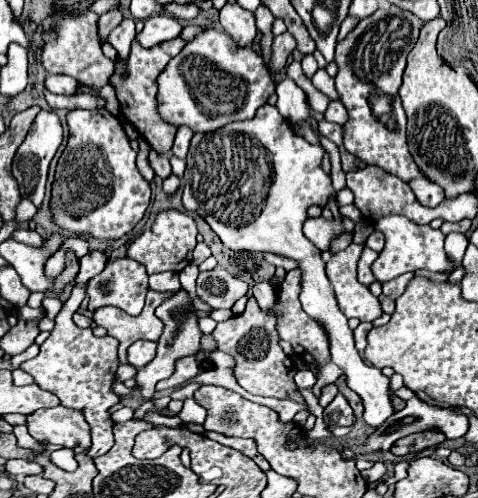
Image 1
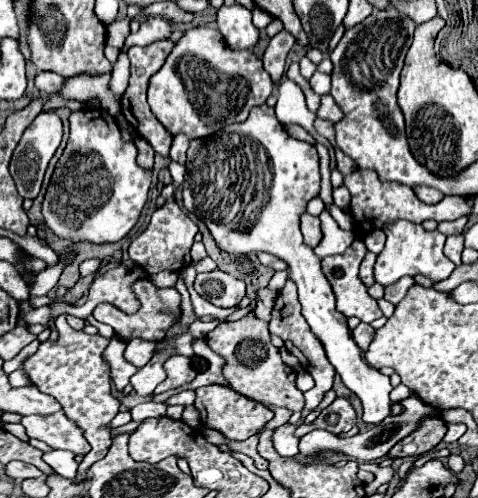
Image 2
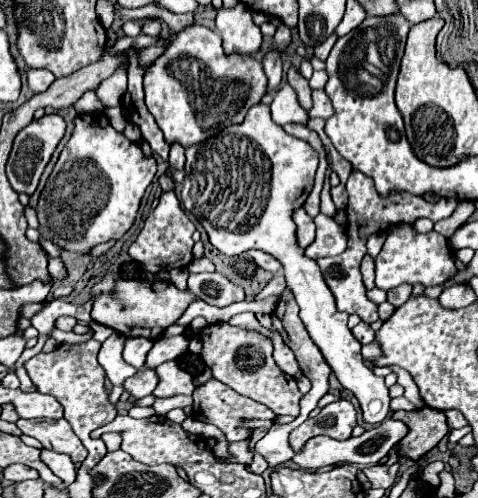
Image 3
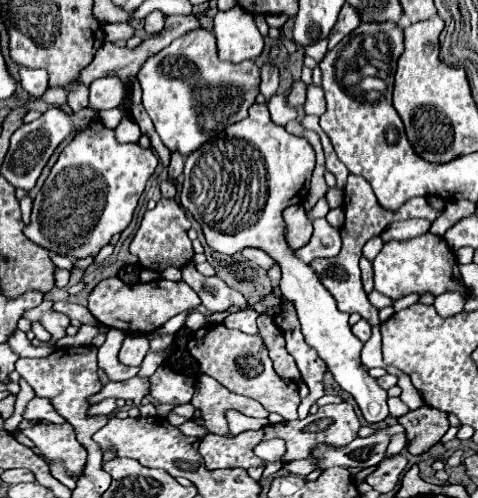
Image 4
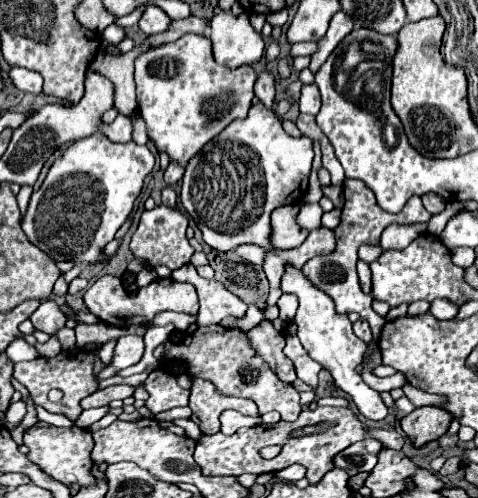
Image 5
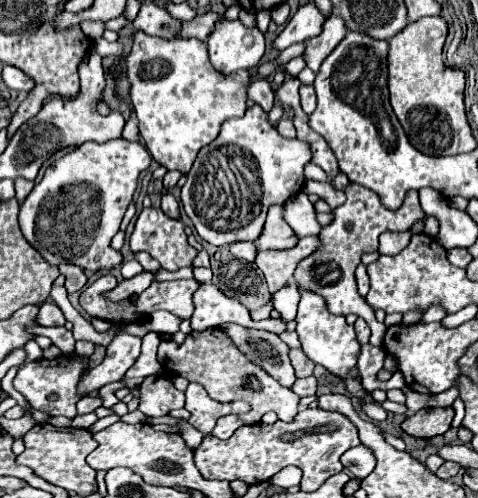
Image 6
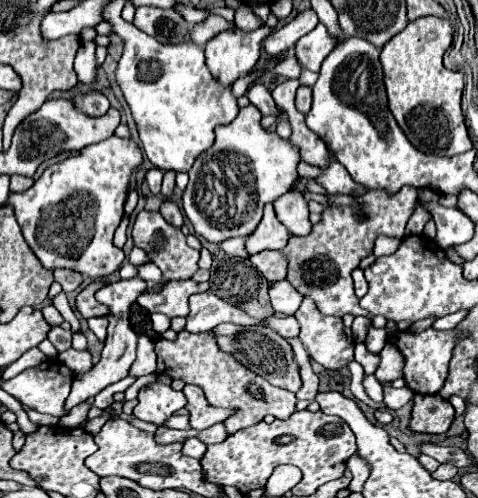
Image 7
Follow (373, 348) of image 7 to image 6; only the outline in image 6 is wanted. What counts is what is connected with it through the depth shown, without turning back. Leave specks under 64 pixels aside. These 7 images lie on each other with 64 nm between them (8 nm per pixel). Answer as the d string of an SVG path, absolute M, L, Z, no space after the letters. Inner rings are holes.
M348 184L346 186L346 202L342 206L338 206L334 210L334 222L330 226L324 226L320 230L320 238L322 238L322 246L310 254L308 258L304 258L296 272L294 272L294 278L296 278L296 284L300 288L308 288L312 292L320 292L320 296L326 298L328 302L328 310L332 314L356 314L356 316L362 316L371 330L371 336L369 342L373 346L382 346L382 338L384 338L384 332L386 332L386 326L384 322L378 322L376 316L374 316L374 308L368 306L366 298L362 298L358 294L358 288L356 288L356 278L354 278L354 270L356 266L360 264L360 256L362 252L368 252L368 250L376 250L378 248L378 236L386 230L410 230L416 222L422 222L426 220L426 214L424 210L420 208L420 202L418 202L418 192L408 192L404 204L400 210L392 212L392 210L386 210L376 192L364 188L362 184Z

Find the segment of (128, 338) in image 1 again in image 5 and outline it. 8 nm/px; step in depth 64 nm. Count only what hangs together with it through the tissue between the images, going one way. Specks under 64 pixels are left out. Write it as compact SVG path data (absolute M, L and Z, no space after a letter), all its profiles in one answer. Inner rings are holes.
M102 276L98 278L84 294L84 302L86 308L102 322L112 324L112 326L120 326L120 328L128 328L128 326L142 326L148 324L158 312L190 312L196 314L198 312L198 296L196 296L196 288L192 284L180 284L174 280L154 280L152 284L138 288L136 292L128 292L120 278L116 276Z

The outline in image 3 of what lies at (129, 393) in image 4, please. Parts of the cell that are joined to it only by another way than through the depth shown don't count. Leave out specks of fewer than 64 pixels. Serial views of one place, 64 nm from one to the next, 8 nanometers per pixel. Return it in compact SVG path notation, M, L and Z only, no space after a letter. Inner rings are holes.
M142 368L132 378L126 380L124 390L128 390L136 400L140 400L140 398L152 394L154 388L156 388L156 384L158 384L156 370L154 368Z

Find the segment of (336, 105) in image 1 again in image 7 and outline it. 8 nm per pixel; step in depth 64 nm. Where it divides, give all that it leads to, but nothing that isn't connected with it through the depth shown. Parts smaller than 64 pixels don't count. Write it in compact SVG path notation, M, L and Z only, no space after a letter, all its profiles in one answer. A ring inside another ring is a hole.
M300 86L298 88L298 96L296 96L296 106L302 114L308 114L312 108L312 88L308 86Z

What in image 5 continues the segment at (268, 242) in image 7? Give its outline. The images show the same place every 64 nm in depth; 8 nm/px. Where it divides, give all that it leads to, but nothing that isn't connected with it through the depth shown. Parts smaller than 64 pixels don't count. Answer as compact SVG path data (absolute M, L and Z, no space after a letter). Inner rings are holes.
M296 204L280 206L280 208L276 208L276 212L272 212L272 244L278 250L298 248L310 234L296 222L298 212L300 212L300 208Z

